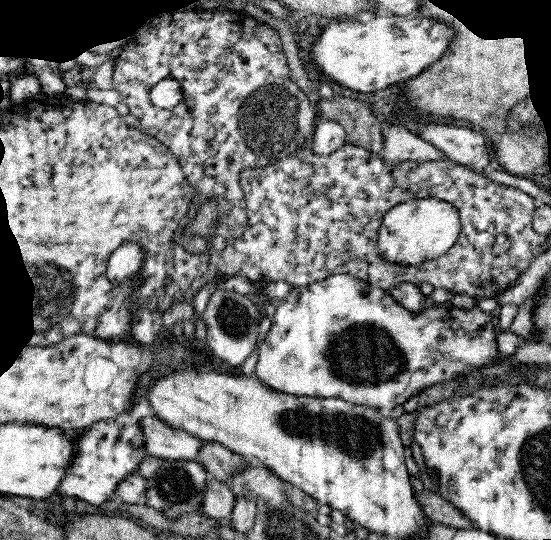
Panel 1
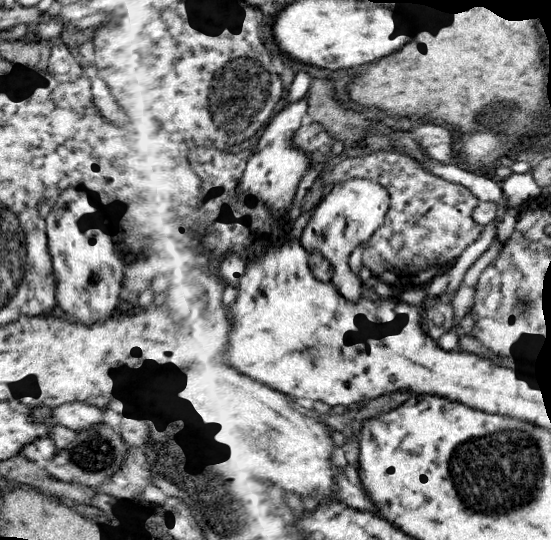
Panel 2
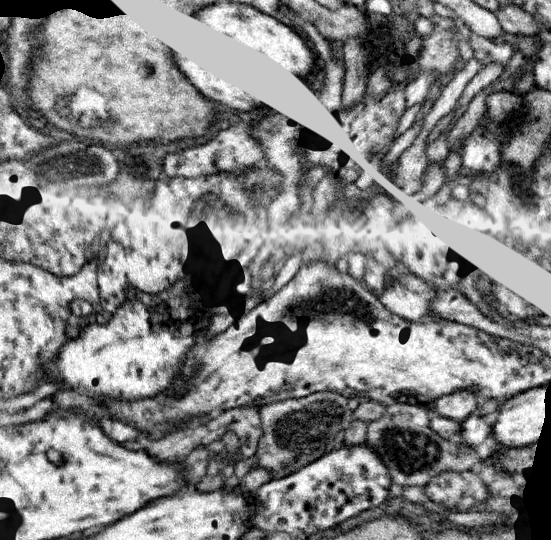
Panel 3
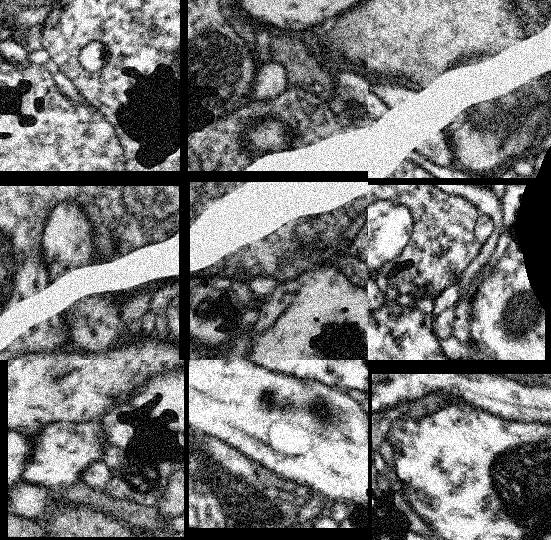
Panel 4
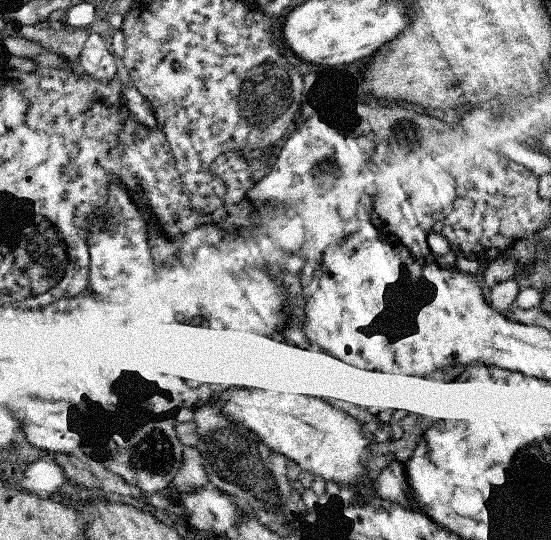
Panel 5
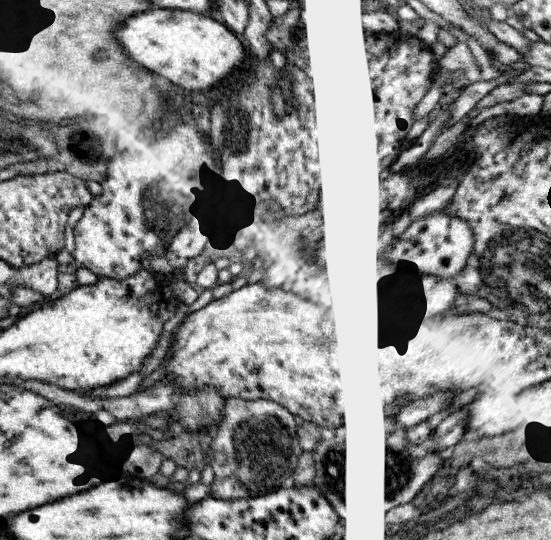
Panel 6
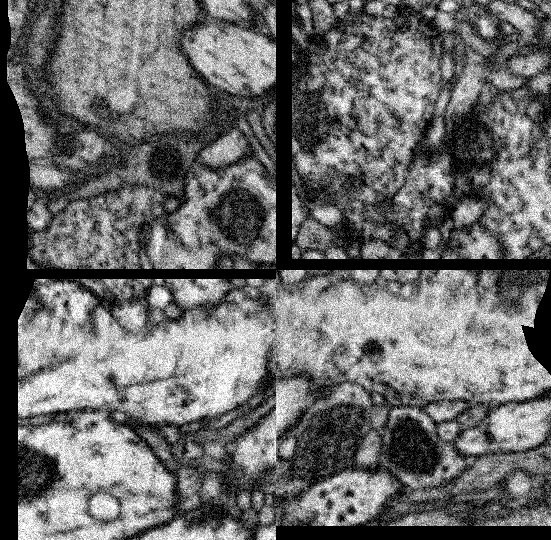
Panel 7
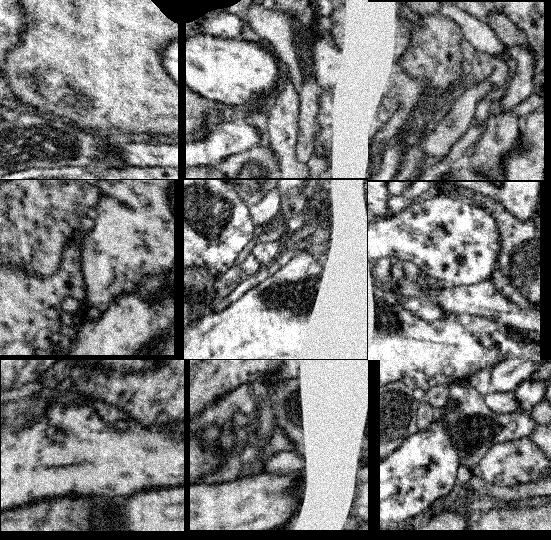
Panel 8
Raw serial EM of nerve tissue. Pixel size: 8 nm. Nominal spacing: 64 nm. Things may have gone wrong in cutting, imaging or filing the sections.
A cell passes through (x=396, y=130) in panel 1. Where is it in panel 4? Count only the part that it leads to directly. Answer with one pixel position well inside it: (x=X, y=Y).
(x=351, y=86)

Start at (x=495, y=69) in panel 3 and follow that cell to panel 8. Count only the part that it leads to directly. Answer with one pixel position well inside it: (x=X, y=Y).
(x=437, y=142)

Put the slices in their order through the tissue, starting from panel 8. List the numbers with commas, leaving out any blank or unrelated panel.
8, 3, 6, 7, 5, 2, 4, 1

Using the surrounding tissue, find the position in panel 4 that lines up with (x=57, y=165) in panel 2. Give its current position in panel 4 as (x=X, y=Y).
(x=43, y=161)

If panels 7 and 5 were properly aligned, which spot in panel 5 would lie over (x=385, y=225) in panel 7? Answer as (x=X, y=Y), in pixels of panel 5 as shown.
(x=197, y=205)

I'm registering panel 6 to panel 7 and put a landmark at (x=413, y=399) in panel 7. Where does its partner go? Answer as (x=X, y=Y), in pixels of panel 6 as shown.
(x=335, y=420)

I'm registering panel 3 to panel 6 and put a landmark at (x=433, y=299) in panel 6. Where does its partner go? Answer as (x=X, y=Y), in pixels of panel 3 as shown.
(x=429, y=298)

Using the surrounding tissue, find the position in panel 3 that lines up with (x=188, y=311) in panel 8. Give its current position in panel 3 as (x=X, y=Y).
(x=176, y=334)

